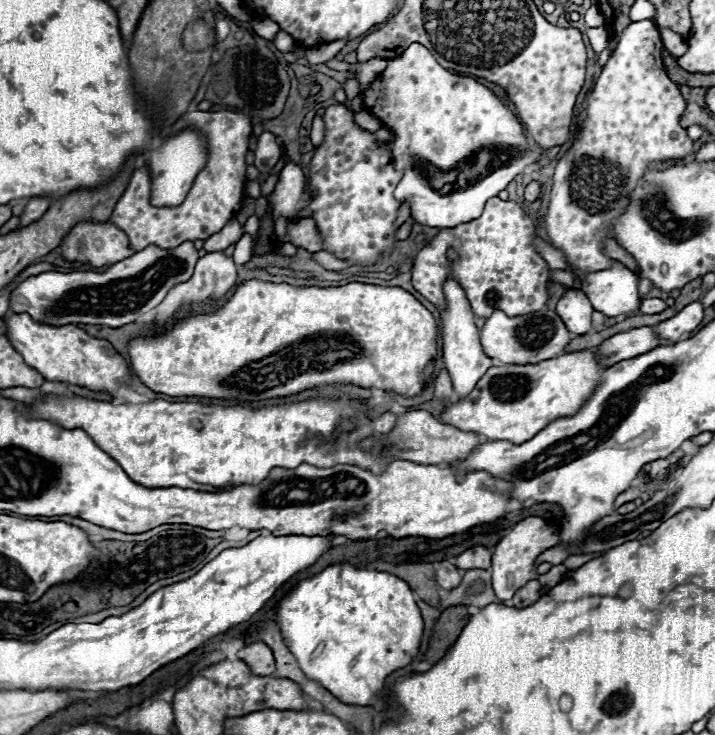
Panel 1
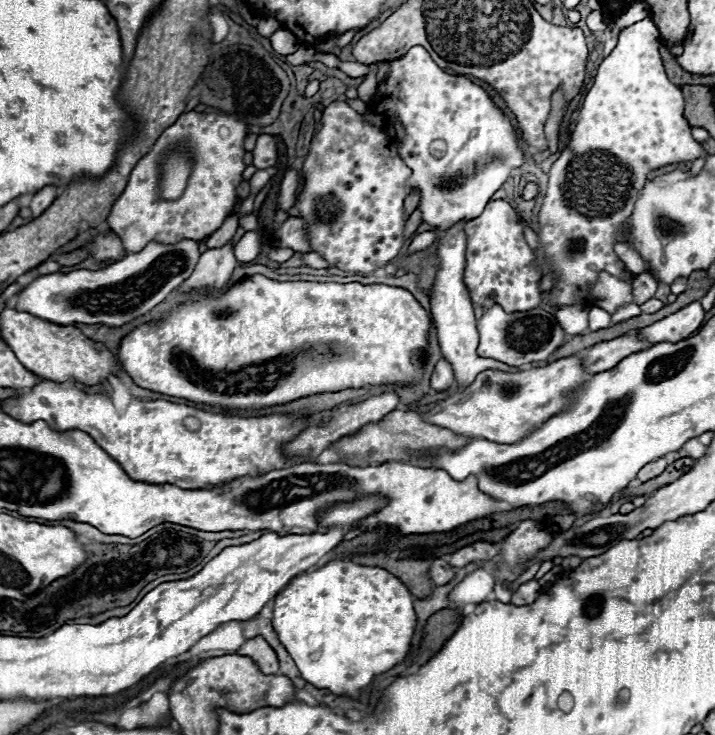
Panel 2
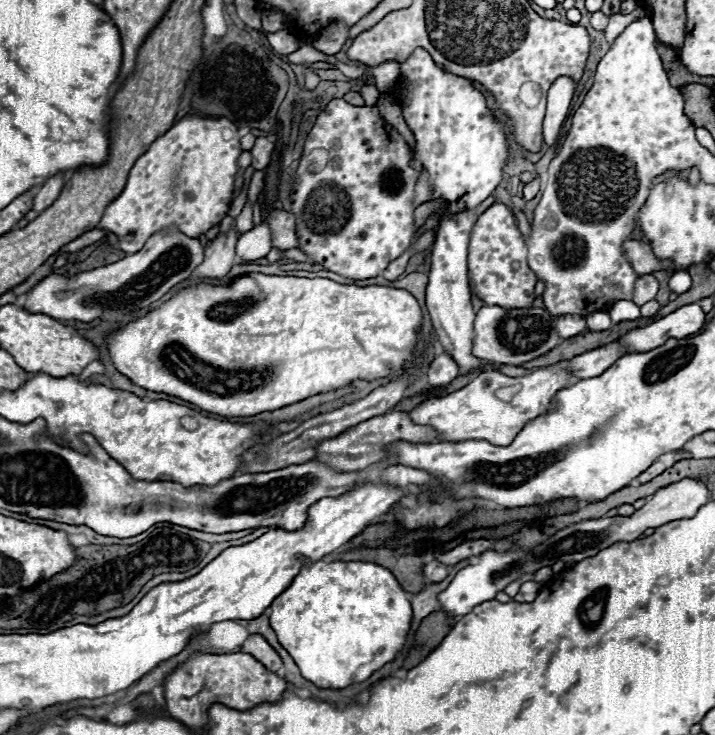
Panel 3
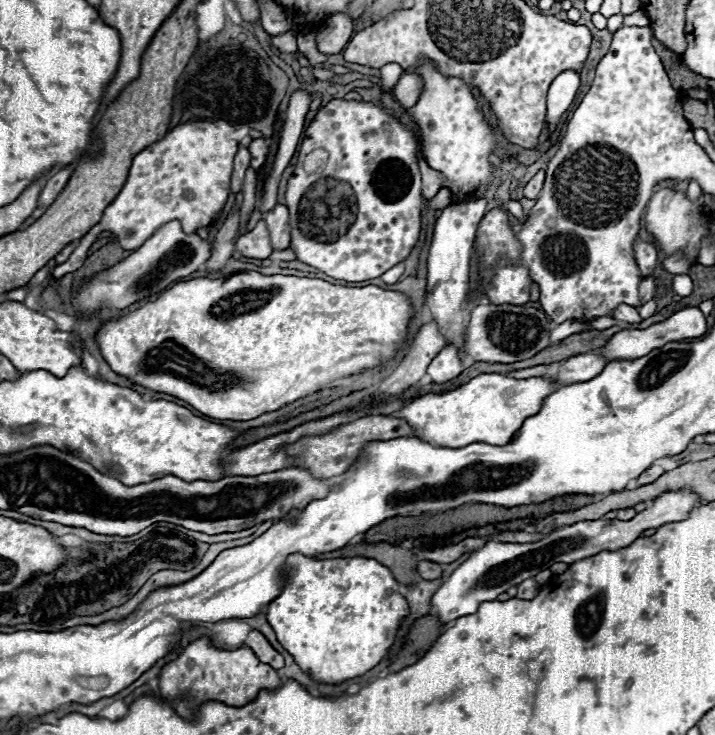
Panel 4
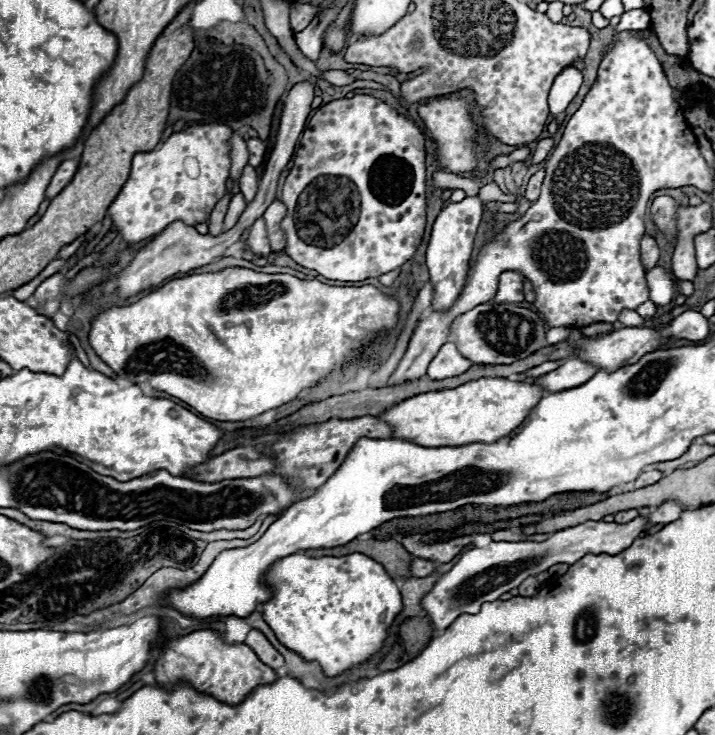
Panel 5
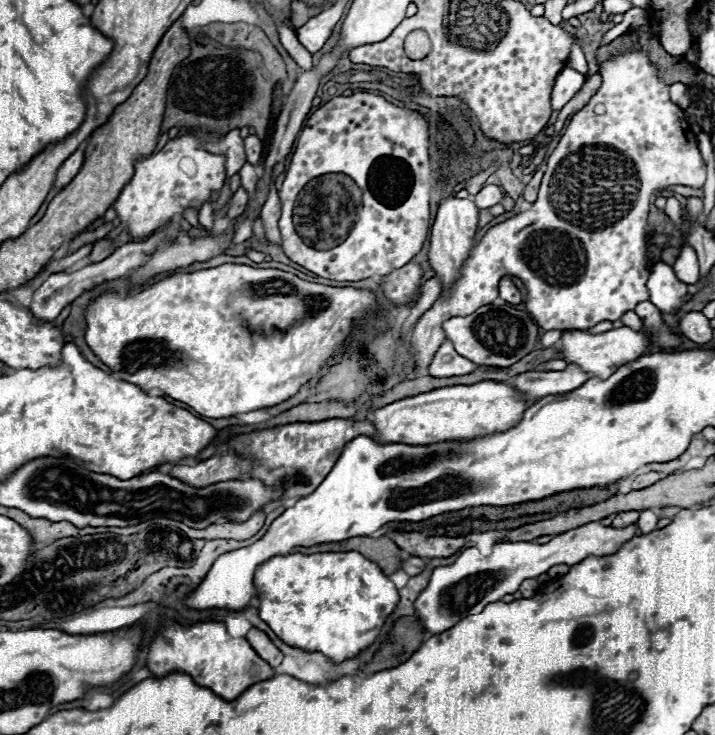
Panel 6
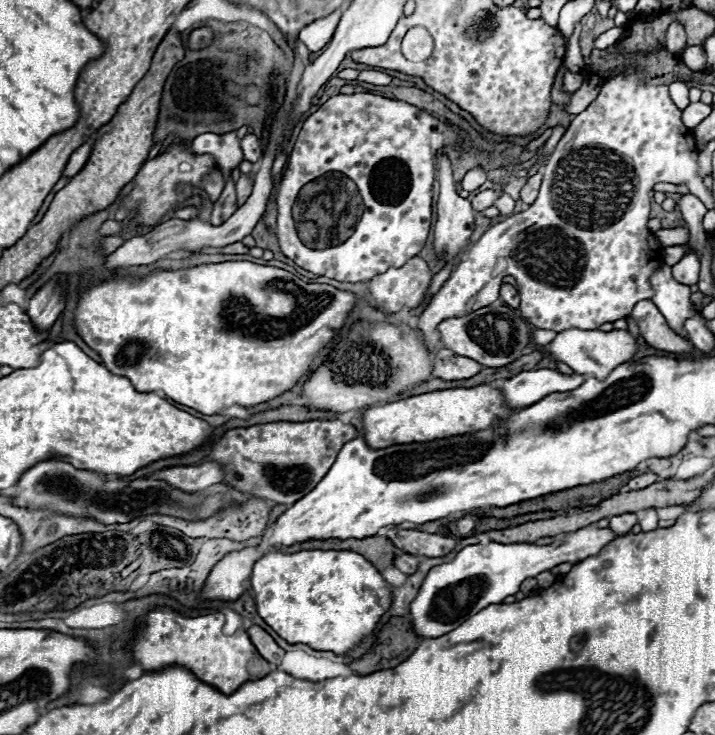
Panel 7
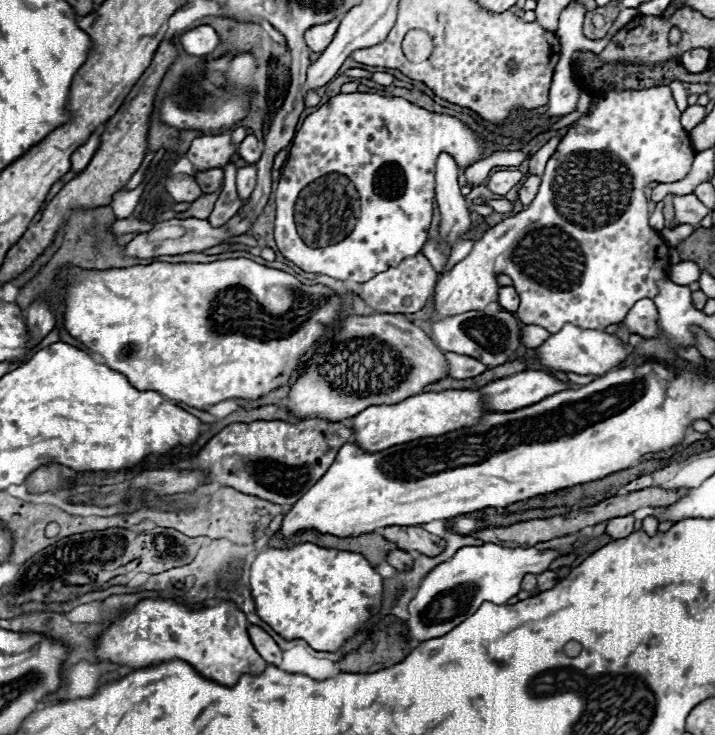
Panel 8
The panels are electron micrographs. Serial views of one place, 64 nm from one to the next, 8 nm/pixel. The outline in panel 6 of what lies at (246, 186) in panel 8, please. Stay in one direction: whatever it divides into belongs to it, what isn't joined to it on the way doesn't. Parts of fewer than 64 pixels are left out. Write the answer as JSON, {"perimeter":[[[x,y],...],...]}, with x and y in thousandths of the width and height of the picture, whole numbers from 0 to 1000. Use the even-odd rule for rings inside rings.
{"perimeter":[[[336,253],[336,256],[327,261],[327,267],[324,267],[324,278],[322,278],[319,297],[324,299],[324,297],[330,297],[333,291],[338,291],[338,288],[341,288],[341,283],[344,283],[344,278],[347,278],[347,272],[350,272],[347,261]]]}

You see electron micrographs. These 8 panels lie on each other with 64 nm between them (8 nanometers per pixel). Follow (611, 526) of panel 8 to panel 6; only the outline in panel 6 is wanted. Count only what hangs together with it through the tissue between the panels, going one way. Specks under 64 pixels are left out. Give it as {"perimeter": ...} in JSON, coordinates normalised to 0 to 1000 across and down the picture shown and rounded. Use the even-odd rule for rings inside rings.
{"perimeter":[[[881,694],[881,697],[867,697],[867,699],[859,705],[856,716],[862,716],[862,718],[873,718],[873,716],[887,713],[890,707],[892,707],[892,697],[887,697],[887,694]]]}

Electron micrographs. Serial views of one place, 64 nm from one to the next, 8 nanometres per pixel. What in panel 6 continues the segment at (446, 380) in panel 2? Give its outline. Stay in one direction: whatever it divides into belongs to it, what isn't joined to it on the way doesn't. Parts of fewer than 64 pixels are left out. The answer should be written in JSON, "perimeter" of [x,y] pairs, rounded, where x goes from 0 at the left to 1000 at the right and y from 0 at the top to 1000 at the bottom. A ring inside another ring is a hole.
{"perimeter":[[[621,465],[613,473],[613,479],[610,479],[610,484],[607,484],[599,506],[607,514],[632,514],[632,512],[652,512],[652,509],[663,506],[666,501],[669,498],[663,493],[657,493],[655,487],[646,487],[646,484],[638,482],[632,476],[629,465]]]}

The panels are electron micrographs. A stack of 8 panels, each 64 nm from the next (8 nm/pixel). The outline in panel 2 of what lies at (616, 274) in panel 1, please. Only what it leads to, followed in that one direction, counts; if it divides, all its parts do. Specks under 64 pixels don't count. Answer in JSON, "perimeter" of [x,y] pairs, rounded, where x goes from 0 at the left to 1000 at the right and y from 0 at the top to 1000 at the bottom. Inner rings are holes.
{"perimeter":[[[839,373],[839,384],[834,384],[828,400],[834,403],[834,416],[856,427],[864,416],[884,411],[884,386],[853,373]]]}

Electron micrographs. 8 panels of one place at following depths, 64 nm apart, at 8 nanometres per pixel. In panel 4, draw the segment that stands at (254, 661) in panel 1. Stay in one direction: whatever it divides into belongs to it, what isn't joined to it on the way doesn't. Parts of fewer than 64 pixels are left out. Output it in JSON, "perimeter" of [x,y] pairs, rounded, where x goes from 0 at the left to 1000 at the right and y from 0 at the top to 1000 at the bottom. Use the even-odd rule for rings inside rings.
{"perimeter":[[[352,857],[352,860],[347,863],[347,868],[344,868],[341,879],[352,882],[352,884],[355,884],[355,890],[364,895],[364,901],[378,903],[383,912],[389,912],[389,909],[394,909],[394,906],[397,906],[397,895],[394,895],[394,893],[392,893],[380,879],[378,879],[378,873],[369,868],[369,863],[364,863],[364,860]]]}

